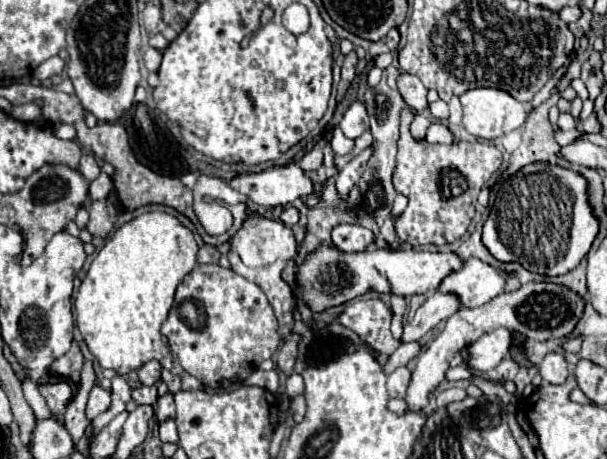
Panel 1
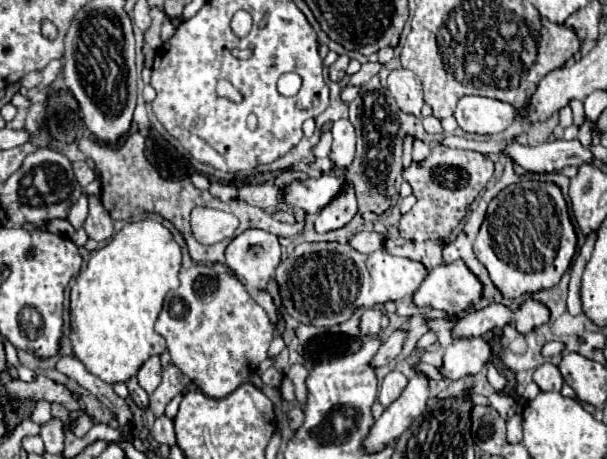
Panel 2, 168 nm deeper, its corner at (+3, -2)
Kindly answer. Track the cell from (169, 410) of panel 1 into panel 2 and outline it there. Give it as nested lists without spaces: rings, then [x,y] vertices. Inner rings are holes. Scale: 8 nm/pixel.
[[[167,364],[163,368],[163,374],[161,374],[161,384],[157,386],[157,390],[151,394],[151,402],[149,402],[149,410],[155,414],[155,416],[163,416],[165,412],[165,406],[179,394],[185,390],[185,386],[189,384],[189,378],[179,372],[177,366],[173,364]]]

